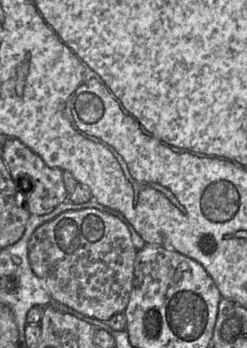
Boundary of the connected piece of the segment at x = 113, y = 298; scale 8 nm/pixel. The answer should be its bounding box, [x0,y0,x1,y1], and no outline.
[28,209,137,322]

